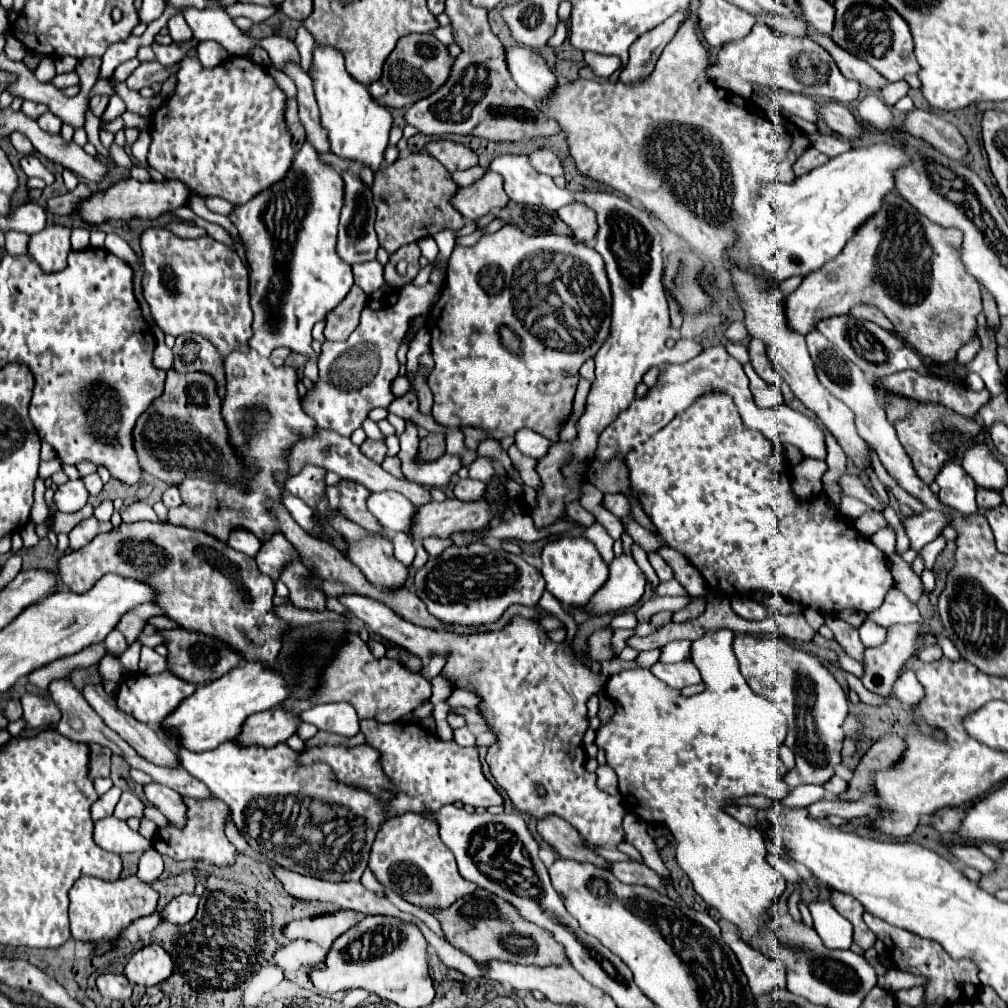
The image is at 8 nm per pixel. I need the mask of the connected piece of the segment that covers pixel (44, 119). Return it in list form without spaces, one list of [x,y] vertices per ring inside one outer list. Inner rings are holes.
[[[51,111],[43,113],[43,115],[37,119],[37,123],[39,123],[41,129],[45,129],[45,131],[49,131],[49,133],[59,133],[59,131],[61,131],[61,119],[59,119],[57,115],[53,115]]]

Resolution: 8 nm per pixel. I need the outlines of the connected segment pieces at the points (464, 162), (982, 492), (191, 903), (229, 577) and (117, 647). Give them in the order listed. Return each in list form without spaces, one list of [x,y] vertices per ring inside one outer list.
[[[433,141],[425,147],[425,151],[429,155],[433,155],[437,161],[443,163],[443,167],[447,171],[465,171],[473,165],[477,165],[477,155],[461,145],[461,143],[453,143],[453,141]]]
[[[979,489],[977,491],[977,505],[979,505],[979,511],[985,511],[985,509],[991,509],[991,507],[997,507],[1001,505],[1003,499],[999,493],[991,491],[991,489]]]
[[[179,895],[165,907],[165,919],[171,923],[189,923],[197,913],[199,897],[197,895]]]
[[[139,521],[133,525],[123,523],[119,529],[97,535],[91,543],[77,551],[71,551],[59,561],[59,577],[75,593],[89,591],[105,573],[117,573],[149,583],[157,589],[159,595],[155,603],[167,613],[167,617],[177,621],[183,629],[195,629],[223,639],[225,643],[241,651],[249,661],[263,661],[265,665],[273,665],[281,651],[279,633],[291,627],[273,613],[273,579],[259,571],[255,559],[237,553],[235,549],[205,531],[193,531],[177,525],[161,525],[151,521]]]
[[[113,630],[104,640],[105,646],[112,652],[121,655],[127,649],[125,637],[118,630]]]

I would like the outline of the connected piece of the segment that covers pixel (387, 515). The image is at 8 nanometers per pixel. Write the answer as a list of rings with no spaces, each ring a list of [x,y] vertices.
[[[371,493],[367,507],[385,529],[395,531],[395,533],[407,533],[407,535],[411,533],[411,523],[413,523],[413,515],[417,507],[403,495]]]

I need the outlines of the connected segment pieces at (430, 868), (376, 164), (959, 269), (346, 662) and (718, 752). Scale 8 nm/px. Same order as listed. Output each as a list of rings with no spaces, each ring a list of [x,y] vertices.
[[[415,813],[395,817],[377,833],[369,867],[377,881],[417,907],[451,907],[457,899],[473,893],[473,883],[459,875],[455,857],[441,843],[435,823],[427,823]]]
[[[315,47],[311,77],[315,81],[315,97],[321,109],[321,123],[327,131],[331,153],[367,165],[373,173],[377,173],[383,163],[383,153],[389,145],[389,131],[393,127],[393,117],[387,107],[377,105],[367,87],[357,83],[345,71],[343,55],[333,47]]]
[[[897,193],[885,197],[883,209],[871,217],[845,245],[841,255],[825,263],[819,271],[813,271],[803,279],[795,293],[787,297],[787,321],[793,331],[809,333],[813,323],[833,315],[847,315],[855,305],[873,305],[885,313],[885,317],[895,325],[897,335],[927,361],[947,363],[953,361],[957,351],[973,337],[977,329],[977,315],[981,313],[979,283],[967,275],[959,259],[961,231],[943,229],[931,223],[927,217],[919,215]]]
[[[349,635],[349,643],[339,649],[335,659],[323,671],[321,687],[311,701],[299,701],[295,697],[287,699],[283,707],[293,709],[295,713],[303,713],[315,703],[329,703],[329,701],[347,701],[355,707],[359,719],[375,719],[379,723],[393,723],[399,717],[415,711],[431,697],[431,683],[409,669],[405,669],[395,659],[375,659],[365,641],[357,635]]]
[[[717,629],[717,631],[707,631],[701,639],[695,641],[695,665],[702,676],[702,681],[705,683],[705,691],[699,693],[699,695],[693,695],[693,697],[681,697],[679,691],[671,691],[671,687],[667,687],[665,683],[661,683],[659,679],[655,679],[651,675],[651,671],[647,669],[627,669],[627,671],[621,671],[617,675],[613,675],[607,685],[605,685],[605,691],[611,699],[615,699],[615,707],[617,707],[617,713],[613,715],[611,723],[607,723],[605,727],[601,727],[601,731],[597,733],[597,739],[595,743],[605,749],[605,755],[607,755],[607,765],[617,773],[619,777],[619,793],[621,793],[621,799],[623,803],[627,805],[627,811],[629,813],[635,813],[637,817],[641,817],[643,821],[647,823],[663,823],[669,827],[669,831],[673,833],[675,837],[675,847],[677,847],[677,863],[679,867],[689,875],[689,879],[693,881],[693,887],[695,891],[703,897],[703,901],[711,907],[715,907],[723,919],[735,923],[741,931],[743,931],[743,939],[751,939],[751,935],[755,937],[755,933],[759,931],[761,927],[761,919],[763,915],[767,915],[767,911],[771,909],[775,897],[785,889],[785,879],[767,863],[767,849],[765,849],[765,843],[763,843],[763,837],[759,835],[759,831],[755,831],[753,827],[747,827],[747,825],[741,825],[739,821],[735,821],[733,817],[729,817],[727,813],[723,813],[723,805],[727,799],[737,799],[737,797],[743,797],[743,795],[763,795],[773,800],[782,800],[789,795],[789,787],[785,783],[785,765],[783,761],[779,759],[777,755],[777,749],[779,745],[785,741],[785,717],[783,713],[765,697],[757,695],[755,691],[751,691],[751,687],[747,685],[745,677],[741,675],[739,671],[739,663],[735,659],[735,653],[731,649],[731,643],[733,643],[733,631],[731,629]]]

